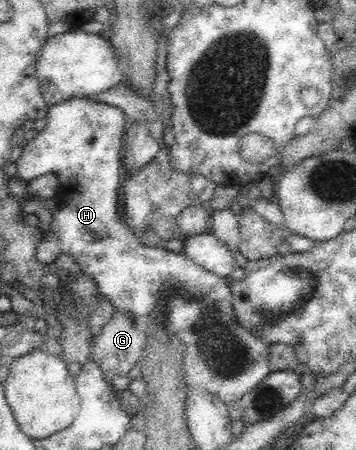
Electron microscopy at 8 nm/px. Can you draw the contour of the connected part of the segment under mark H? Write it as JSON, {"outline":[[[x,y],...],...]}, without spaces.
{"outline":[[[74,98],[50,106],[45,117],[43,131],[28,142],[22,156],[16,160],[16,177],[27,181],[46,174],[53,174],[59,182],[55,194],[58,212],[52,215],[52,223],[36,245],[36,260],[47,265],[60,254],[70,254],[80,268],[79,272],[93,276],[99,294],[108,299],[118,310],[128,313],[144,327],[144,333],[152,326],[168,326],[184,345],[184,381],[186,386],[202,387],[230,404],[240,400],[244,394],[255,389],[271,374],[269,345],[241,328],[236,320],[231,297],[231,288],[226,277],[218,276],[204,267],[194,264],[185,251],[178,253],[144,245],[118,216],[118,190],[120,190],[120,164],[122,164],[123,134],[126,115],[114,106],[94,102],[88,98]]]}

